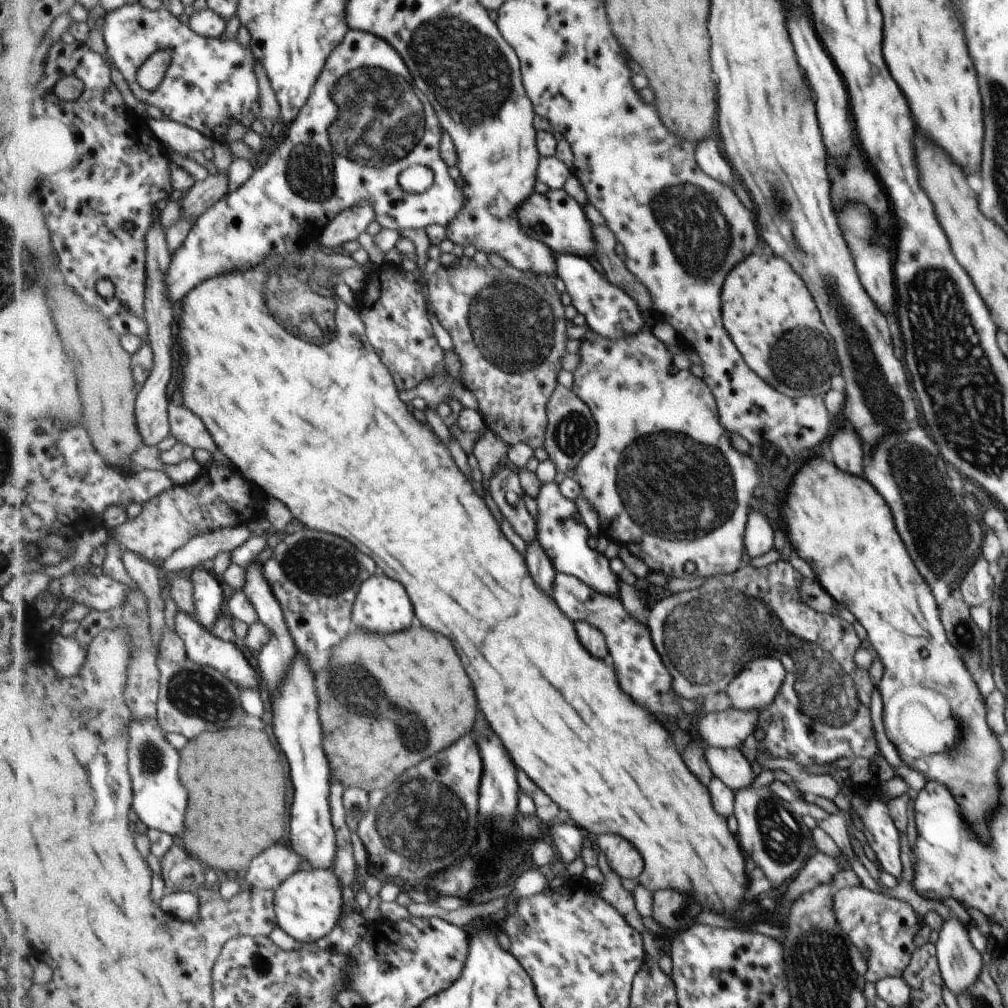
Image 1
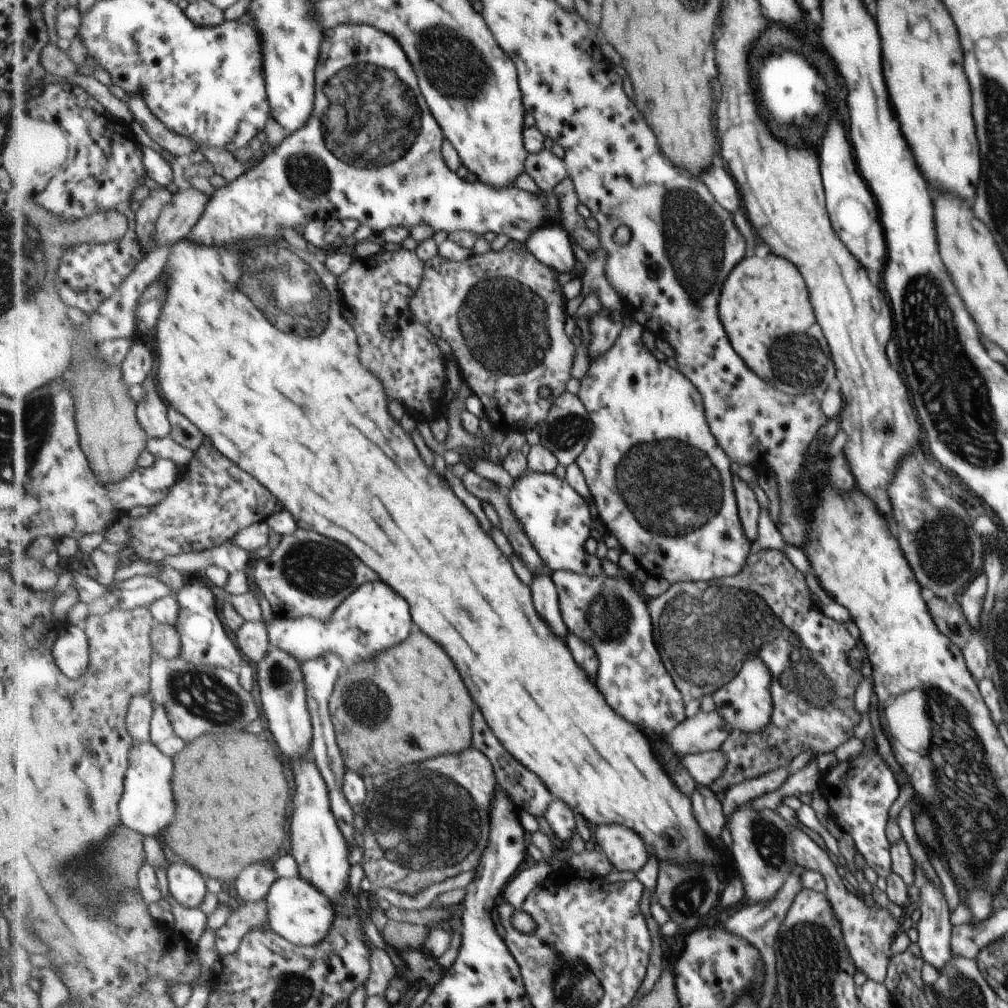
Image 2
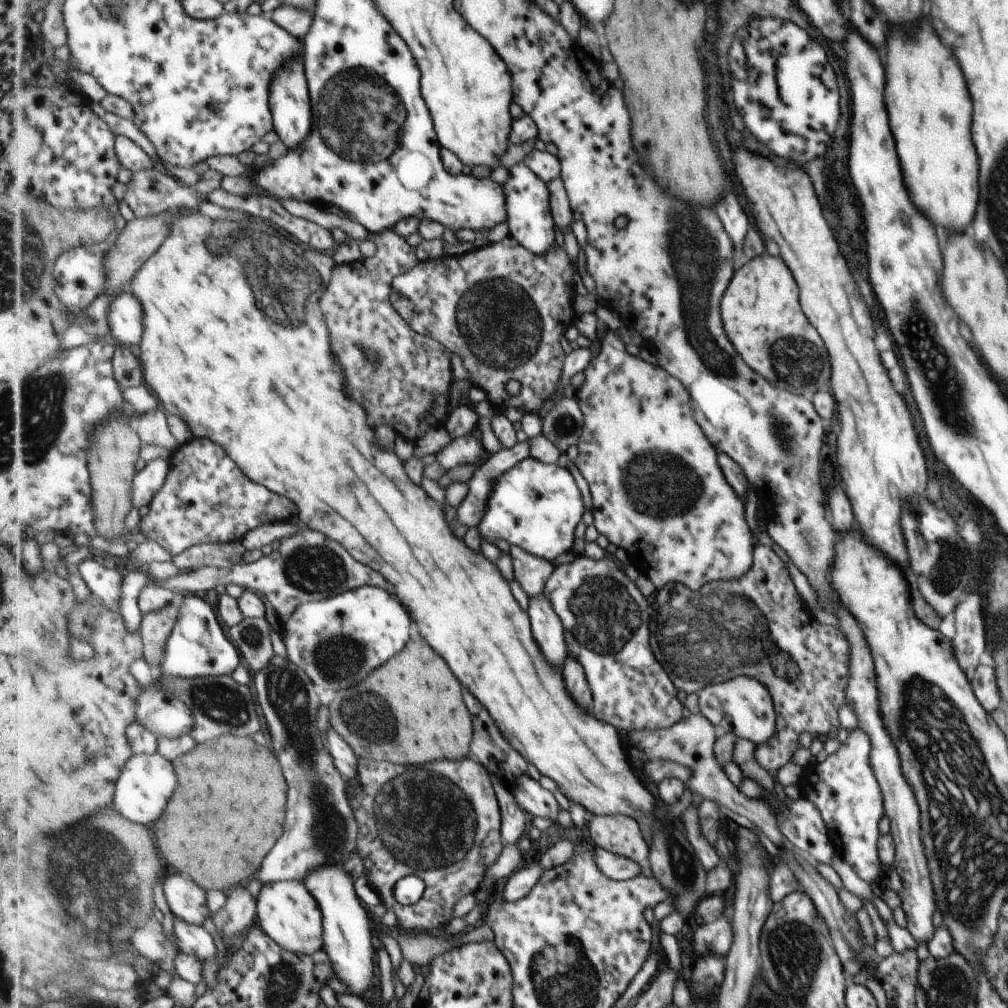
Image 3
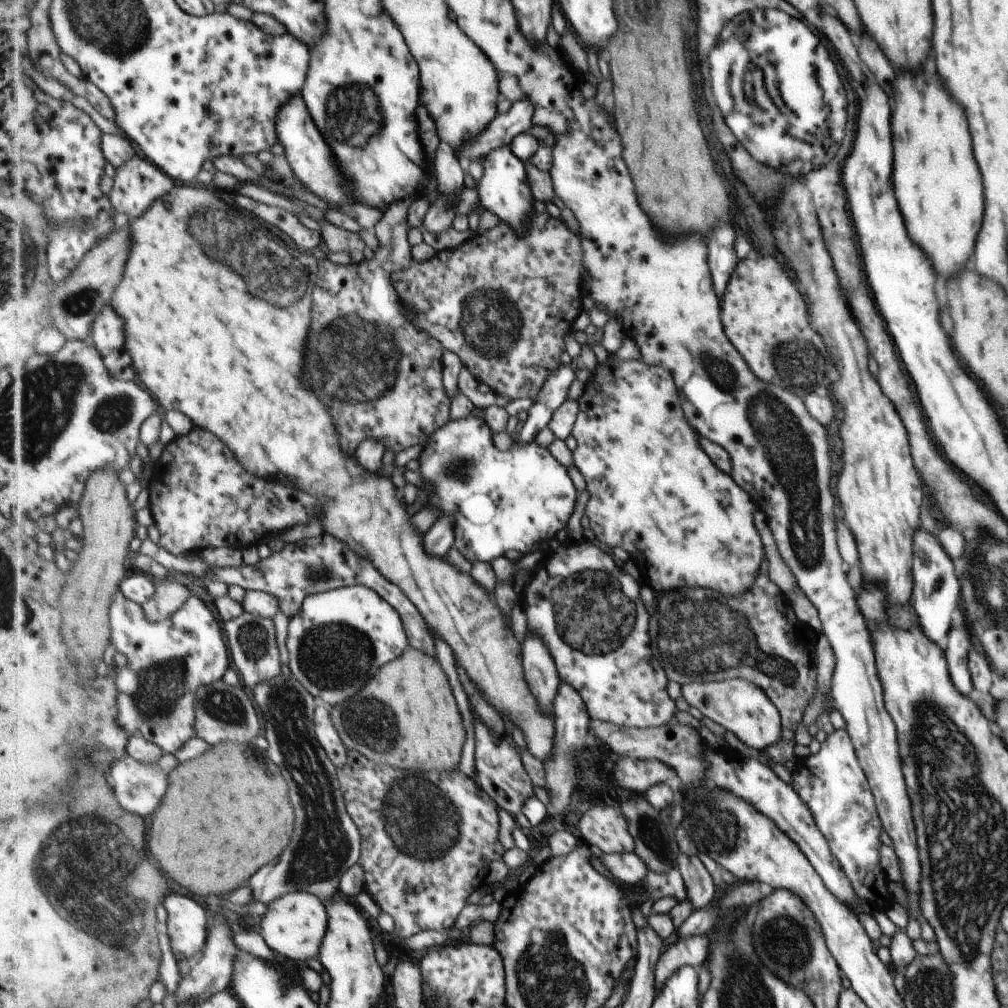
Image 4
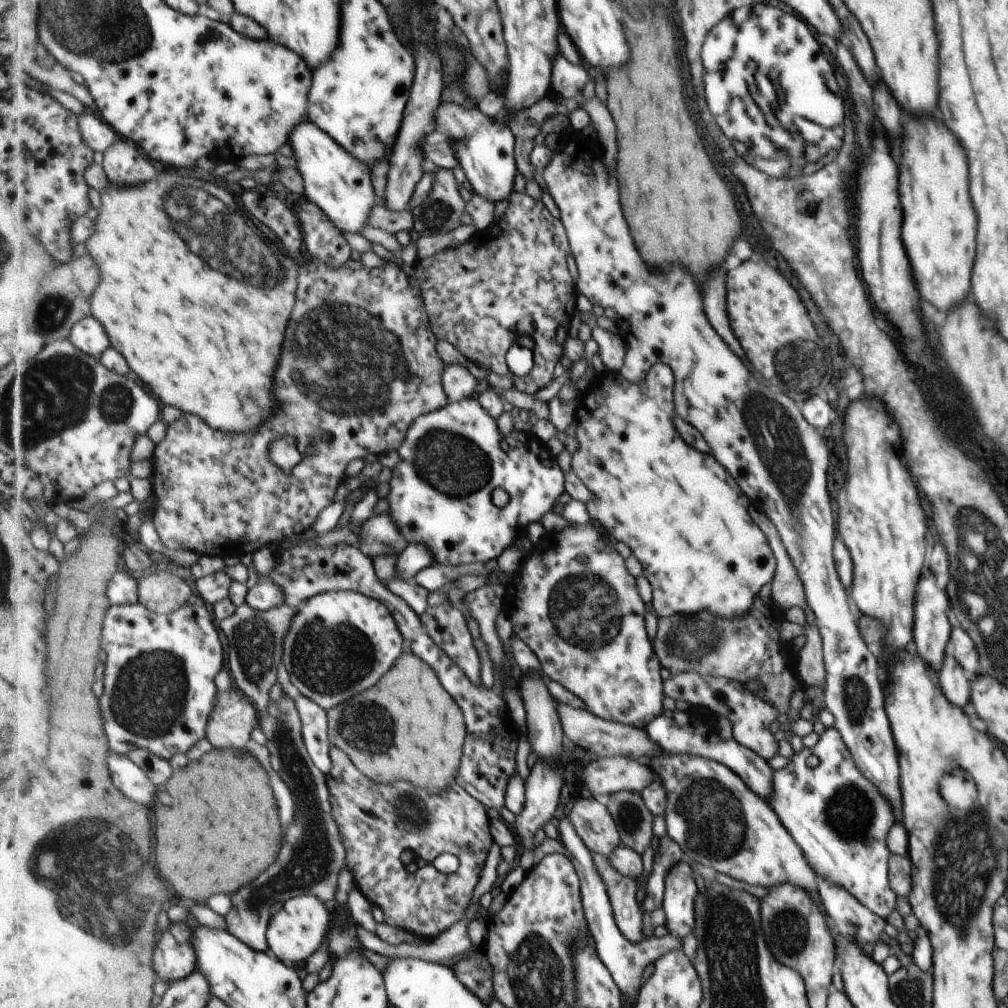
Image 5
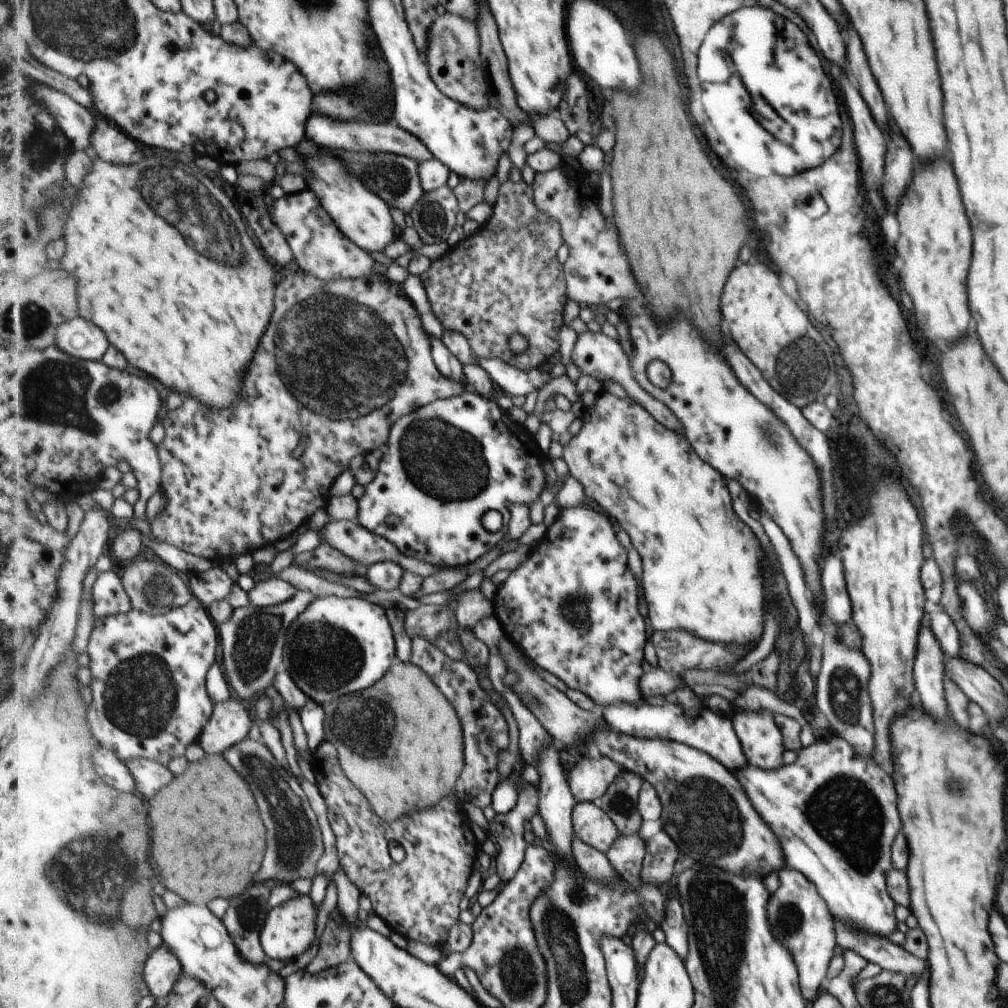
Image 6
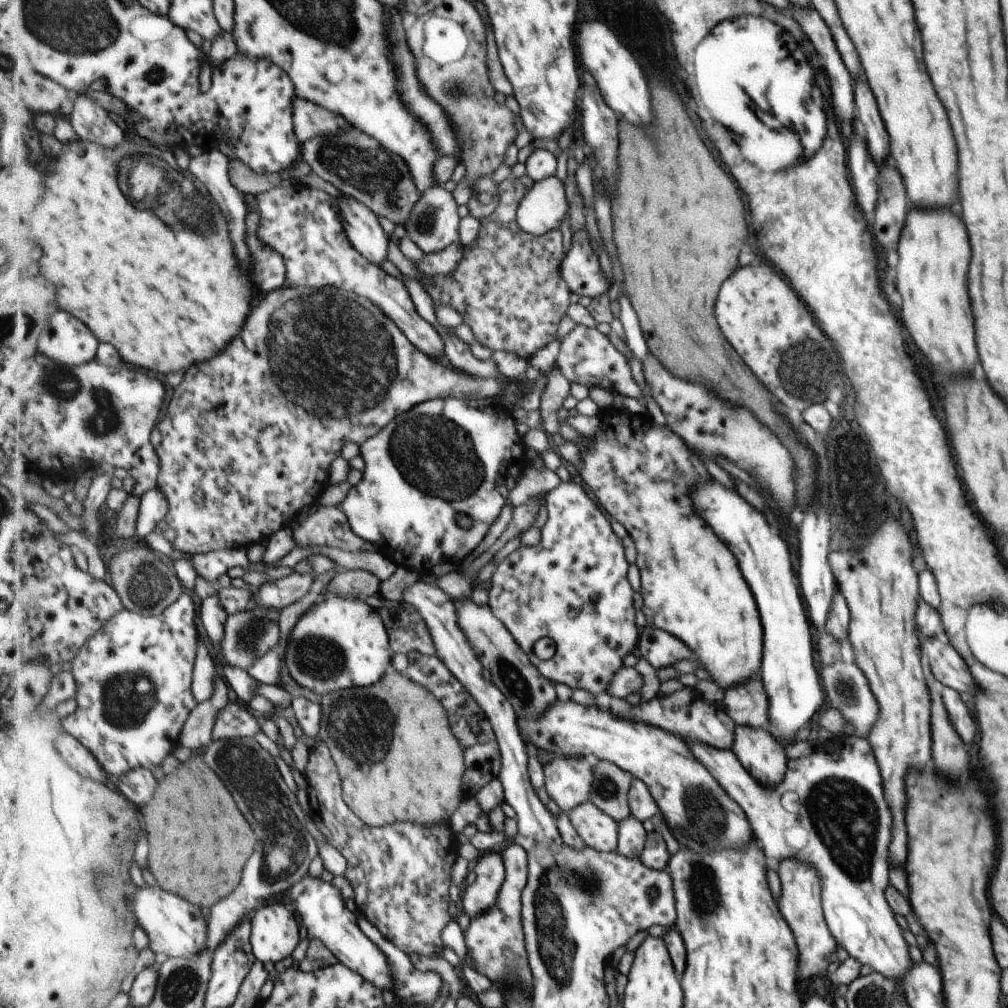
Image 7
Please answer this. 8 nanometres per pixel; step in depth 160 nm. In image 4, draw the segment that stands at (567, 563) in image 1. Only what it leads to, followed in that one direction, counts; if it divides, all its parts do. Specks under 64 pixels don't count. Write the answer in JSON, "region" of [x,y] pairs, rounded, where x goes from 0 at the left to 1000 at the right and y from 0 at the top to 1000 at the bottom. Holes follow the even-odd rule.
{"region":[[[473,408],[463,416],[447,416],[424,437],[424,440],[420,442],[424,448],[420,448],[420,444],[418,447],[418,466],[426,478],[434,480],[428,502],[436,502],[439,510],[449,508],[455,514],[451,542],[467,558],[487,558],[501,552],[503,546],[524,551],[529,549],[531,542],[535,546],[546,545],[551,540],[551,530],[564,523],[566,512],[571,508],[572,484],[563,464],[543,444],[534,442],[531,438],[526,442],[511,440],[506,446],[499,448],[491,442],[489,433],[489,427],[483,422],[480,411]]]}

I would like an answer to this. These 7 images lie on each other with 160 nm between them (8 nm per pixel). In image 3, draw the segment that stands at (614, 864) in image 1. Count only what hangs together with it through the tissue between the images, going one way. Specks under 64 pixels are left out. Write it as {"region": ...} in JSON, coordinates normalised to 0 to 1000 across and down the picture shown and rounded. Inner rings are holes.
{"region":[[[620,810],[584,812],[583,826],[592,840],[626,852],[636,859],[644,858],[645,837],[640,821]]]}

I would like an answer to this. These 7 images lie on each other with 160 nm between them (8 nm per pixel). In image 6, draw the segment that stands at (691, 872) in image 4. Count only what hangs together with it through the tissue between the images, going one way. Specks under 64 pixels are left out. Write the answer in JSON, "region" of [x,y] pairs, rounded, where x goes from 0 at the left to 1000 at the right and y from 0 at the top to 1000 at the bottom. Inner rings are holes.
{"region":[[[671,877],[667,890],[662,894],[661,901],[663,902],[661,910],[654,920],[659,924],[660,935],[664,936],[664,938],[670,944],[673,944],[677,951],[683,946],[682,927],[684,925],[681,913],[677,907],[677,895],[675,894]]]}

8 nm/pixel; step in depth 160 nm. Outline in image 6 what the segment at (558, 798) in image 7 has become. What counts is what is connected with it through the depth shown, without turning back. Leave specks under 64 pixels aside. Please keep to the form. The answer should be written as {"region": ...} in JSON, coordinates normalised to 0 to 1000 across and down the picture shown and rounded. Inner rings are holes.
{"region":[[[584,748],[570,758],[563,775],[572,796],[593,796],[620,765],[624,764],[606,751]]]}

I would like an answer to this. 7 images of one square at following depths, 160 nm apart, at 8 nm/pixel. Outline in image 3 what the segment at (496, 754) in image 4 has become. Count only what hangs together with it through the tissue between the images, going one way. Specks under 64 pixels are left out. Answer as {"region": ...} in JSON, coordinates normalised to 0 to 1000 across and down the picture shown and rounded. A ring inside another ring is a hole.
{"region":[[[521,769],[514,773],[514,783],[509,788],[523,806],[530,810],[541,810],[541,812],[550,813],[553,815],[557,798],[553,796],[553,792],[547,784],[541,784],[527,770]]]}

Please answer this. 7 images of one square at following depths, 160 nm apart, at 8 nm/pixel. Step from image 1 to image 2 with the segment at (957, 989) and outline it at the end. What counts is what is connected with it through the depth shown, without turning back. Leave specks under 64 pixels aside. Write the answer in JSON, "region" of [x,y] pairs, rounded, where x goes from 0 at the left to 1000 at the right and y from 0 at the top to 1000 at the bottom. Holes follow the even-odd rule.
{"region":[[[909,862],[908,877],[913,881],[912,899],[906,900],[906,921],[910,923],[910,938],[915,951],[933,965],[943,952],[945,946],[941,939],[941,903],[932,883]]]}

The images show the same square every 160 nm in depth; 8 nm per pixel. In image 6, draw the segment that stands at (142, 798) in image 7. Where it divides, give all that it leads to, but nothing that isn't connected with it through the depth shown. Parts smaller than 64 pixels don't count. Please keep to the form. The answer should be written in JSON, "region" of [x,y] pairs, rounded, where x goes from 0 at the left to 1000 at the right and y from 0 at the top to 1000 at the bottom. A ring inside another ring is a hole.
{"region":[[[130,753],[125,756],[135,773],[136,787],[144,794],[154,790],[162,780],[166,780],[174,770],[158,755],[148,753]]]}

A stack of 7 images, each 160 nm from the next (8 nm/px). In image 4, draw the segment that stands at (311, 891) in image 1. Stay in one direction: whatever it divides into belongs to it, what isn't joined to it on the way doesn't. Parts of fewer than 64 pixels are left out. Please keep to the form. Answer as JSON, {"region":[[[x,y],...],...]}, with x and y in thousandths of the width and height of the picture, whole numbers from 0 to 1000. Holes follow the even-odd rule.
{"region":[[[305,884],[286,886],[285,889],[267,896],[265,905],[256,911],[257,927],[265,938],[276,947],[291,954],[314,955],[318,938],[326,921],[326,901],[314,889]]]}

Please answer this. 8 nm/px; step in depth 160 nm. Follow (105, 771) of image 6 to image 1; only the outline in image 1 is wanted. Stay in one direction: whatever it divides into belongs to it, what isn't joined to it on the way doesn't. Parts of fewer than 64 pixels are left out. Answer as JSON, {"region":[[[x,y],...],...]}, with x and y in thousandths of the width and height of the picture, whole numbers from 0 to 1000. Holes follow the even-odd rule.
{"region":[[[157,711],[147,713],[132,712],[128,719],[128,764],[131,767],[133,782],[132,804],[138,813],[147,822],[161,823],[176,831],[176,827],[182,823],[184,825],[184,806],[188,800],[188,788],[186,782],[180,776],[178,762],[180,762],[180,750],[176,746],[177,742],[167,733],[167,727],[159,719]]]}

